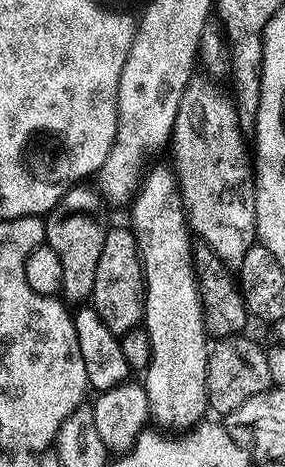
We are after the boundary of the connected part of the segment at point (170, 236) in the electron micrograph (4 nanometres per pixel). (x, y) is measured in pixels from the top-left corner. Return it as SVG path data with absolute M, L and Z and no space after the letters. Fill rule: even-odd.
M166 167L166 169L154 169L145 174L144 180L133 198L132 206L134 210L131 211L130 217L132 228L134 230L134 237L138 241L138 253L142 256L142 267L146 271L146 311L144 314L144 328L148 331L148 335L152 339L152 359L150 366L146 368L144 374L144 388L148 395L148 403L150 404L150 416L155 426L161 427L166 431L189 431L203 420L202 417L208 413L208 406L206 403L206 355L208 352L208 334L206 332L206 324L202 322L202 304L198 298L198 284L194 278L194 257L192 254L192 230L186 219L186 209L182 205L182 196L178 190L178 179L174 175L173 168Z

